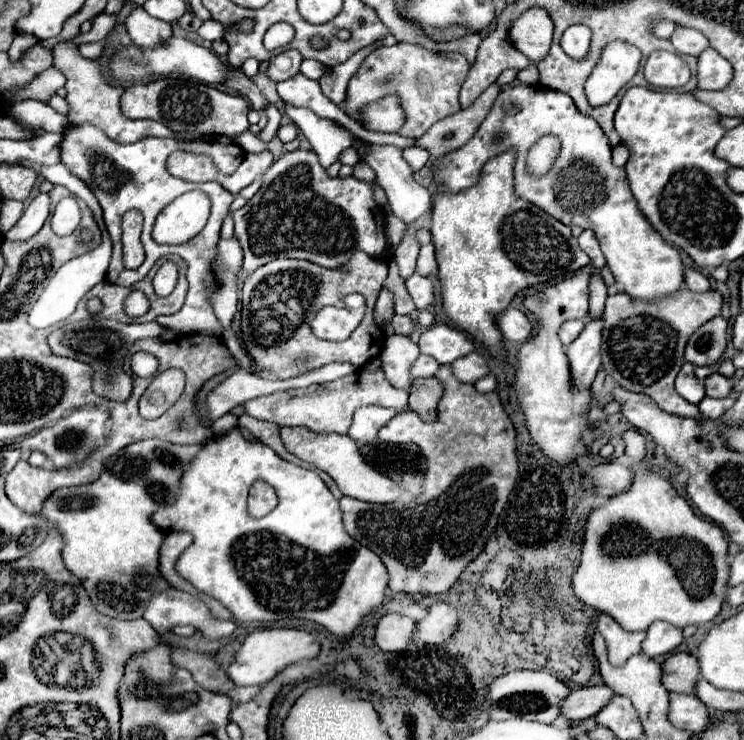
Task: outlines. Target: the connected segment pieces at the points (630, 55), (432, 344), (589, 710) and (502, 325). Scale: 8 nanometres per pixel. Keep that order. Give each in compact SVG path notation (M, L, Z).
M611 42L587 78L587 98L593 104L607 104L627 84L641 62L641 52L627 42Z
M433 324L419 338L419 348L423 354L433 356L439 364L451 364L475 350L471 338L457 328L447 324Z
M607 684L577 688L571 692L571 698L563 702L563 718L573 722L573 720L583 720L587 716L595 716L603 706L609 704L613 696L615 692Z
M507 308L507 310L499 312L499 314L495 314L495 324L499 326L499 330L501 330L505 340L519 342L519 344L525 342L533 332L531 322L517 308Z

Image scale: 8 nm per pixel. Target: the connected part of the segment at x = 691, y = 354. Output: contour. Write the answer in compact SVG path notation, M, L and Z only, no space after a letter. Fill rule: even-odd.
M715 316L707 324L703 324L687 342L685 360L695 366L717 364L727 348L727 320L723 316Z

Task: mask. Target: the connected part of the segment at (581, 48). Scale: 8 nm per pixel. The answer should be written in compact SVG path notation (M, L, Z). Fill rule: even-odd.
M583 24L569 26L561 38L561 48L569 58L575 60L583 60L587 56L589 44L591 44L591 30Z

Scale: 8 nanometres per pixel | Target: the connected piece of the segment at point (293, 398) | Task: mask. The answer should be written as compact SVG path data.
M357 370L355 374L343 376L329 384L309 386L309 388L297 388L297 390L283 390L273 392L269 396L261 396L255 400L249 400L245 404L245 410L249 416L255 416L259 420L275 422L279 426L303 426L307 430L315 430L319 434L347 434L353 412L361 406L383 406L383 408L403 408L407 404L409 394L405 390L395 390L385 378L383 372L367 372Z

